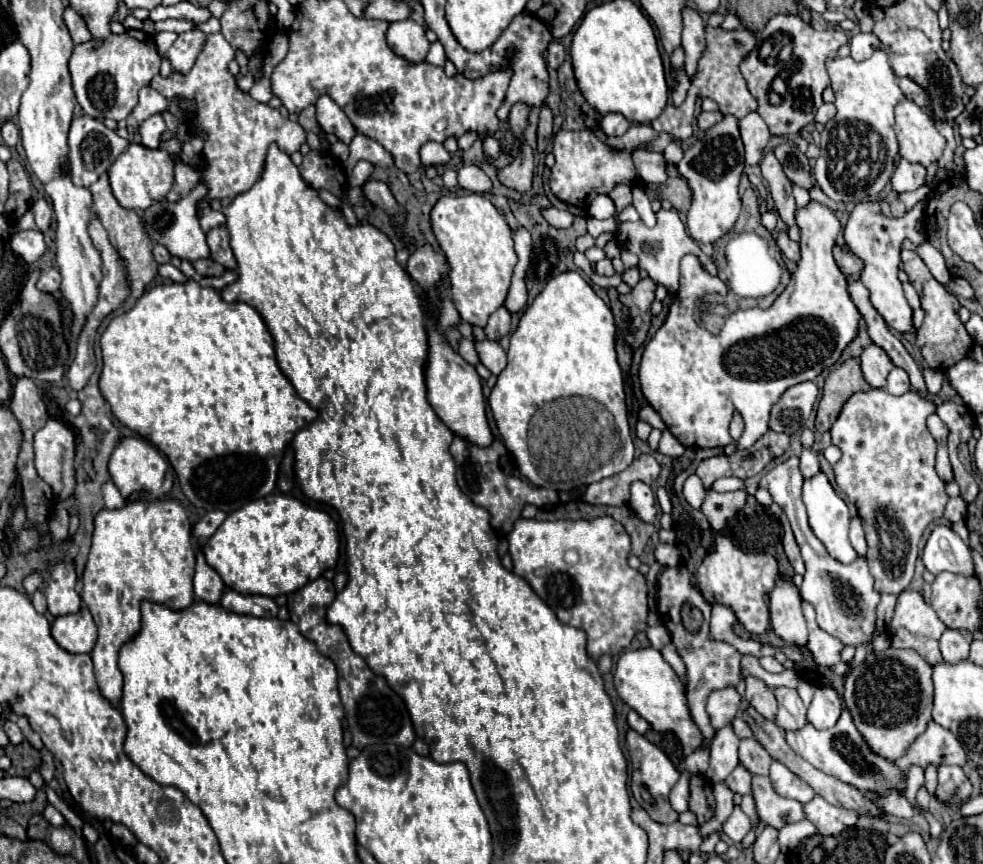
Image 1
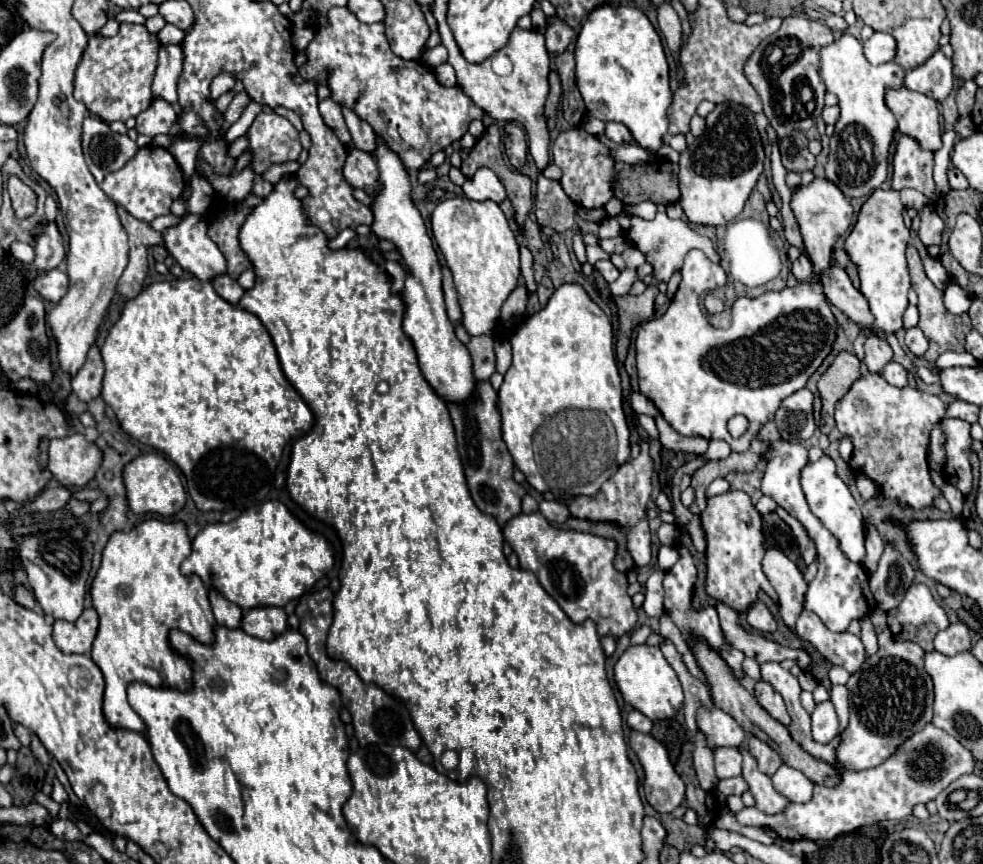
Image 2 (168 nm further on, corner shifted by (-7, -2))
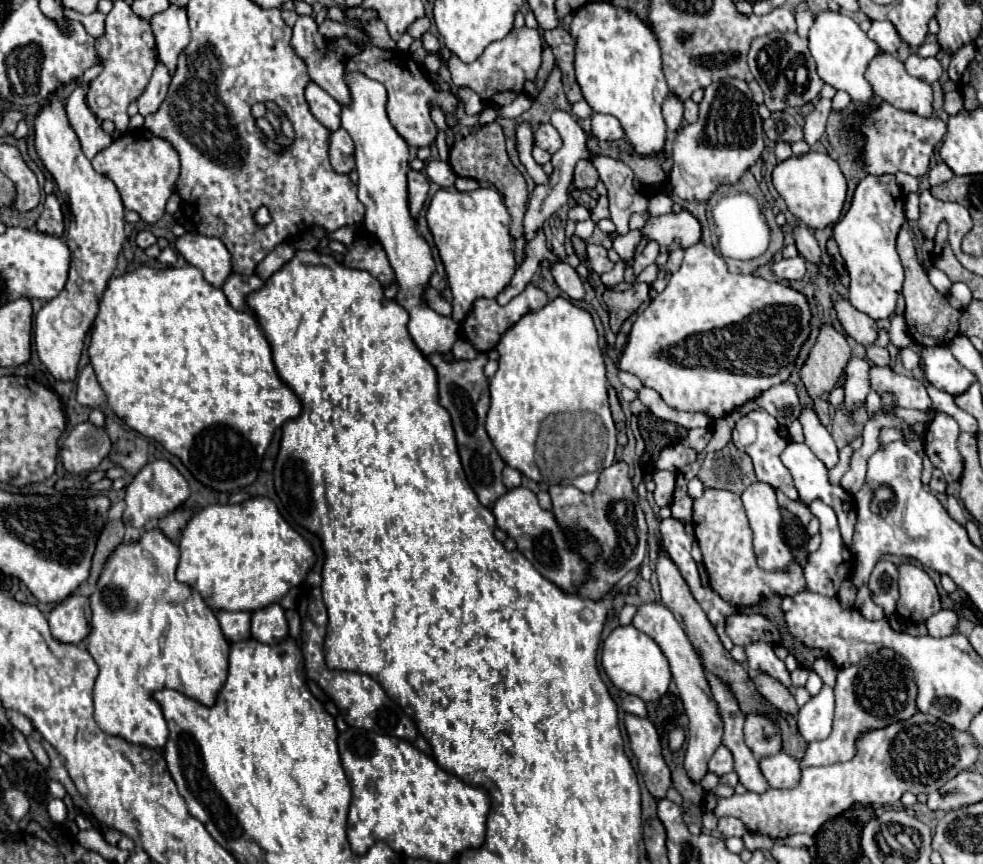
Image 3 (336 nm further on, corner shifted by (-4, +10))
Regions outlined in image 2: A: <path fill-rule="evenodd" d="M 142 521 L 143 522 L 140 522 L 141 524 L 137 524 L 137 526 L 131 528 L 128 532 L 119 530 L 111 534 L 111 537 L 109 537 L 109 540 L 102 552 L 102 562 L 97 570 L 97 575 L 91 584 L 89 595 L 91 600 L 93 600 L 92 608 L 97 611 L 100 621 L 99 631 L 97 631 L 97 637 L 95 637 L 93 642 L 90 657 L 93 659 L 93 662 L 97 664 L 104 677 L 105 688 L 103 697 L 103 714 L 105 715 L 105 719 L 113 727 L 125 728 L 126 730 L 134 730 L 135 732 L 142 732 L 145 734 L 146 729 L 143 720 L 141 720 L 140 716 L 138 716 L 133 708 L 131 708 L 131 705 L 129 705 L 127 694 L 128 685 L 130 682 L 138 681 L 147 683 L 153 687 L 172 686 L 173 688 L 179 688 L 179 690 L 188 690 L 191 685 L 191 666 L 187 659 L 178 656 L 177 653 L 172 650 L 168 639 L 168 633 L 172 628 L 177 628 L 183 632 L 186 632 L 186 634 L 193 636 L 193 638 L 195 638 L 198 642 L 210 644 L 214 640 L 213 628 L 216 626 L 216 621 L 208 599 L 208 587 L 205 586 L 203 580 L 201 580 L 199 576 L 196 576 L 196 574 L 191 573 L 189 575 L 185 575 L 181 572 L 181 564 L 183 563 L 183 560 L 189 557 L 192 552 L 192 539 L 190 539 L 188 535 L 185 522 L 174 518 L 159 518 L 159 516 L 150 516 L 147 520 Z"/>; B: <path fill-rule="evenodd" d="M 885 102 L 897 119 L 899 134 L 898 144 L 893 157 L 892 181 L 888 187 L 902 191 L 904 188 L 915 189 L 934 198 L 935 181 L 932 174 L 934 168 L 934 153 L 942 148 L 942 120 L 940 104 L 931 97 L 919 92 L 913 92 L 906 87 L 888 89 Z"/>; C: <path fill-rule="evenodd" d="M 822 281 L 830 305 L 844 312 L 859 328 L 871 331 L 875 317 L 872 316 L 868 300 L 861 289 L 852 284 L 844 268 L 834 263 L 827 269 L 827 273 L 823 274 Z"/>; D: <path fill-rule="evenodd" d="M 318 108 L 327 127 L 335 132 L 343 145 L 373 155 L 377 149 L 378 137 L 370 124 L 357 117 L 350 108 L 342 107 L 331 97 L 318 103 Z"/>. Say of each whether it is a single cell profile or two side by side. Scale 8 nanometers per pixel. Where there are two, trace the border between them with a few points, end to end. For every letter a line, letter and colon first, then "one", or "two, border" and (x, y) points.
A: one
B: two, border (901, 135), (913, 137), (923, 148), (934, 152)
C: one
D: two, border (342, 107), (344, 122), (350, 133), (352, 145)

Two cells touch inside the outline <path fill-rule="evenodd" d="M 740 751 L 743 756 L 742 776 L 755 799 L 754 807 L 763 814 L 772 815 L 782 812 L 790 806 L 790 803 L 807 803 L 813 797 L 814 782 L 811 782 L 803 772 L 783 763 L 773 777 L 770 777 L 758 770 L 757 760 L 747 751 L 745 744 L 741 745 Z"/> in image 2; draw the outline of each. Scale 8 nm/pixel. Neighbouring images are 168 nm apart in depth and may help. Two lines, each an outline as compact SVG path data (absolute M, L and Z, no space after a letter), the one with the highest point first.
M745 744L741 745L740 751L743 756L742 776L755 799L754 807L768 815L787 809L790 806L789 799L775 790L770 776L758 770L757 760L747 751Z
M783 763L771 780L775 790L788 798L790 803L807 803L813 797L814 782L788 764Z

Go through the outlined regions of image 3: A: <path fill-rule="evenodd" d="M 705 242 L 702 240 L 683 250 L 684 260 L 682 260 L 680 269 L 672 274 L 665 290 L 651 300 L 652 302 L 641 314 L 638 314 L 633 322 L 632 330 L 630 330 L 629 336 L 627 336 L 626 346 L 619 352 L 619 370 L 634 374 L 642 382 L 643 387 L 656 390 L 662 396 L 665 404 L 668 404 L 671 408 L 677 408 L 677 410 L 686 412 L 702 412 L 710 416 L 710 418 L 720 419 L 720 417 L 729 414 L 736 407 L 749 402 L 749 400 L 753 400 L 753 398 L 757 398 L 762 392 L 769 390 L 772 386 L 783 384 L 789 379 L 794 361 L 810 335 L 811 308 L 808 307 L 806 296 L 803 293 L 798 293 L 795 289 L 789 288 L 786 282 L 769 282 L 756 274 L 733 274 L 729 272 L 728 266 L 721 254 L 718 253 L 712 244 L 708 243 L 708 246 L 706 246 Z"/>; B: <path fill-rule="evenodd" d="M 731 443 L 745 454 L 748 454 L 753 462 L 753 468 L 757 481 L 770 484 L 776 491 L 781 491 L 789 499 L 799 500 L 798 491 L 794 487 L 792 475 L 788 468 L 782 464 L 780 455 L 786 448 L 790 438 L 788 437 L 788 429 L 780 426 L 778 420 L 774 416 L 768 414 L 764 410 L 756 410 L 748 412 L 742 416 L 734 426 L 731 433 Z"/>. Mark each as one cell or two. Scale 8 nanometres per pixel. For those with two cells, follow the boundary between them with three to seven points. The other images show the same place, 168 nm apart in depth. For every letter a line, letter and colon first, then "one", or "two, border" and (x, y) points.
A: one
B: one

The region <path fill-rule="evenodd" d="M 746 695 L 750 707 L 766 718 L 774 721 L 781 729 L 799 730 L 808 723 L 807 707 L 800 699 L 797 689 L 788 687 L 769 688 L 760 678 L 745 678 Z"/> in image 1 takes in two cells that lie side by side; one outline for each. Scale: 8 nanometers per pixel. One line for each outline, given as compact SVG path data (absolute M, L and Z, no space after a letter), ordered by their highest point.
M748 676L745 678L746 695L745 698L750 702L750 707L767 720L775 720L777 716L777 700L774 689L769 688L760 678Z
M776 687L777 716L774 723L781 729L799 730L808 723L807 707L800 699L797 689Z

